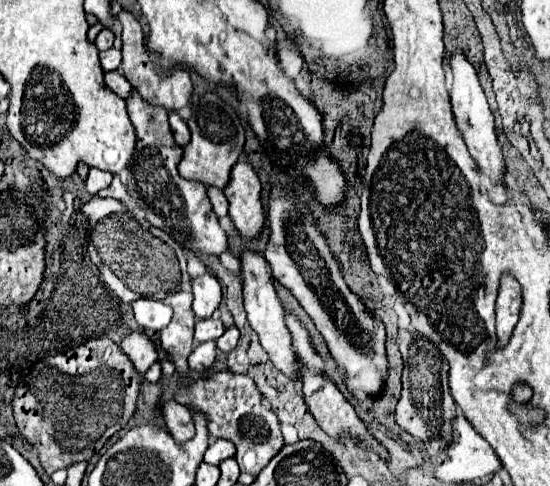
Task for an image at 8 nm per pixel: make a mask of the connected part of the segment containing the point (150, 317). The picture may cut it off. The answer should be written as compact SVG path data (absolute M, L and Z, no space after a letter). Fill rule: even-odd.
M140 298L132 302L132 310L134 310L138 326L144 330L160 332L172 320L172 308L160 300Z

